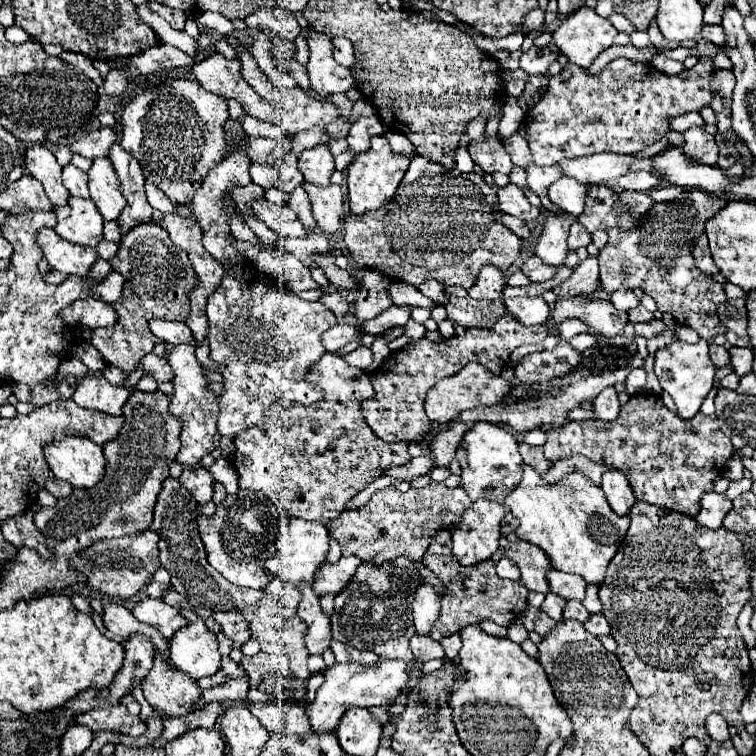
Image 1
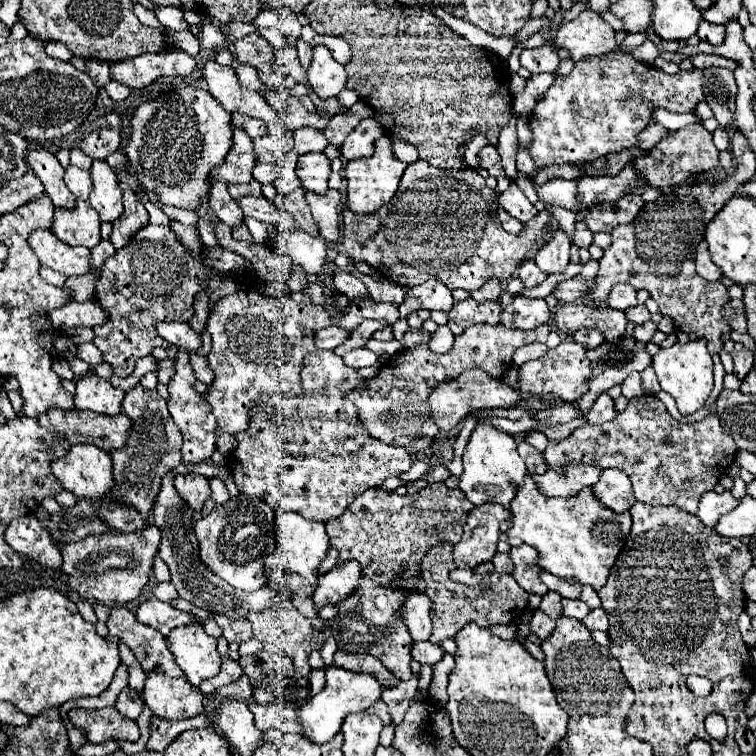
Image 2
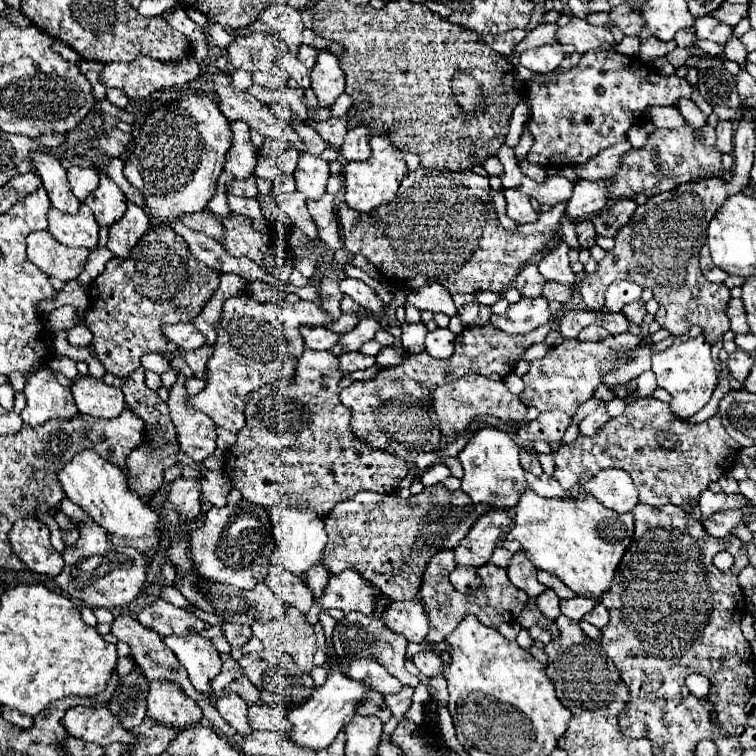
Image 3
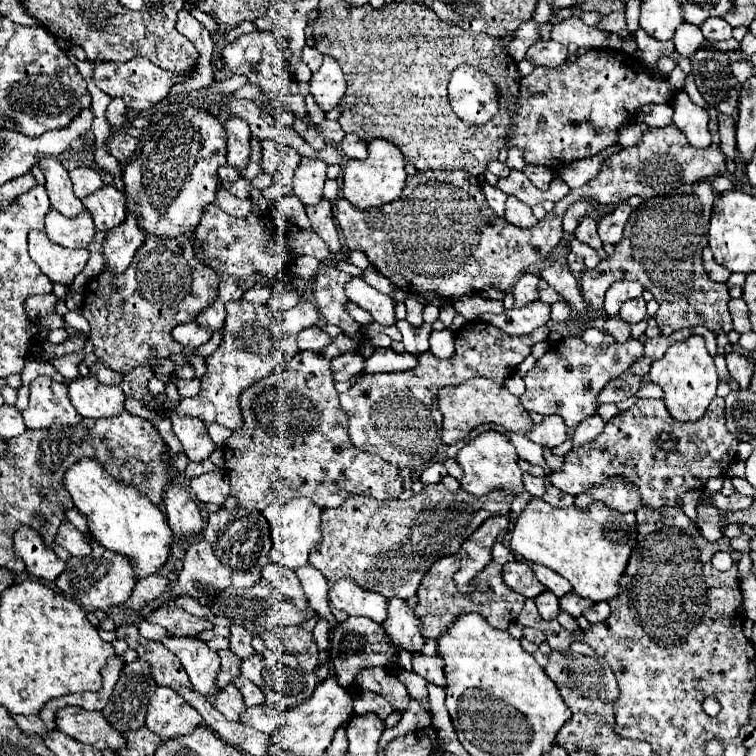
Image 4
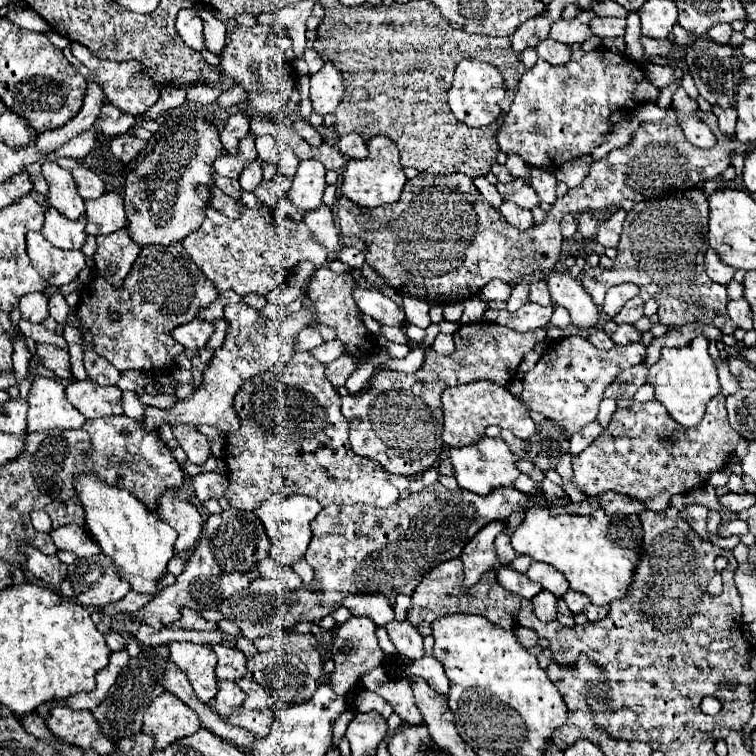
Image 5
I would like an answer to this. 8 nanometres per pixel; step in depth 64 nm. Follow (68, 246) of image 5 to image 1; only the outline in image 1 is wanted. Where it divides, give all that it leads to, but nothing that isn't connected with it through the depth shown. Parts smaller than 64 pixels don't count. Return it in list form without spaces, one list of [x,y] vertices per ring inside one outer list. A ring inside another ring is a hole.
[[[70,198],[66,206],[54,210],[58,216],[56,232],[80,246],[98,246],[102,242],[104,218],[90,198]]]

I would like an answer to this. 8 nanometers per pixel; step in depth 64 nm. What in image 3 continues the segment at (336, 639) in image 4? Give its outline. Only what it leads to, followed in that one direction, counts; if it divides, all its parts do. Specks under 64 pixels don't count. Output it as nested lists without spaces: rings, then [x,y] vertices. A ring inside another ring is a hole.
[[[384,594],[376,596],[376,612],[366,616],[362,612],[348,612],[344,614],[342,620],[338,620],[336,628],[334,628],[334,656],[338,658],[348,658],[348,656],[356,656],[356,658],[374,658],[378,660],[392,676],[396,676],[404,686],[418,686],[418,678],[414,678],[408,670],[406,670],[406,646],[408,642],[404,640],[404,636],[392,632],[386,622],[384,622],[384,612],[388,608],[392,600]]]

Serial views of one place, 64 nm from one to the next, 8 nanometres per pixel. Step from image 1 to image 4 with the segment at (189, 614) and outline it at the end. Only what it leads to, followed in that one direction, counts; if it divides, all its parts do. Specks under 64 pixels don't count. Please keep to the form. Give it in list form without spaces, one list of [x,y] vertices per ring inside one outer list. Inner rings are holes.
[[[164,638],[162,644],[178,656],[196,692],[202,696],[212,696],[216,692],[214,680],[220,672],[216,650],[208,648],[208,644],[198,638]]]

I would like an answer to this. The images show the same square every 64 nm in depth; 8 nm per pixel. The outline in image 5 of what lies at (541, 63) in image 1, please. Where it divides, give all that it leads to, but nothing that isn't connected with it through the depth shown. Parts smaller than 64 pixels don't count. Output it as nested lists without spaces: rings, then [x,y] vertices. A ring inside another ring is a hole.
[[[546,38],[536,46],[536,54],[538,54],[538,58],[558,66],[558,64],[566,64],[570,60],[572,50],[570,50],[568,44],[562,44],[562,42],[556,42],[552,38]]]

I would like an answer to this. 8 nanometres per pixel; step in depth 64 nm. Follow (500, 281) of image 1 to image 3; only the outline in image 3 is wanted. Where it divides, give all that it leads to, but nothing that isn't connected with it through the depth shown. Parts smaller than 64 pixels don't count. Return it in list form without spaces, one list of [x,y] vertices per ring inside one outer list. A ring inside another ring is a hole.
[[[482,290],[482,292],[476,292],[474,298],[476,298],[476,302],[480,302],[480,304],[492,306],[494,302],[498,302],[498,300],[502,298],[502,294],[500,294],[500,292],[492,292],[492,290]]]

